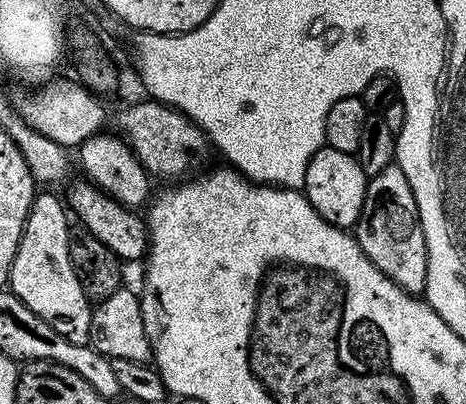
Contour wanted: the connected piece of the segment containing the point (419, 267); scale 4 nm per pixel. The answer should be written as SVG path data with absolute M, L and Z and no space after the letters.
M397 164L384 168L366 183L364 208L358 218L356 237L364 256L388 276L404 292L421 295L428 276L428 252L422 231L422 221L416 208L416 196L412 196L412 184Z

